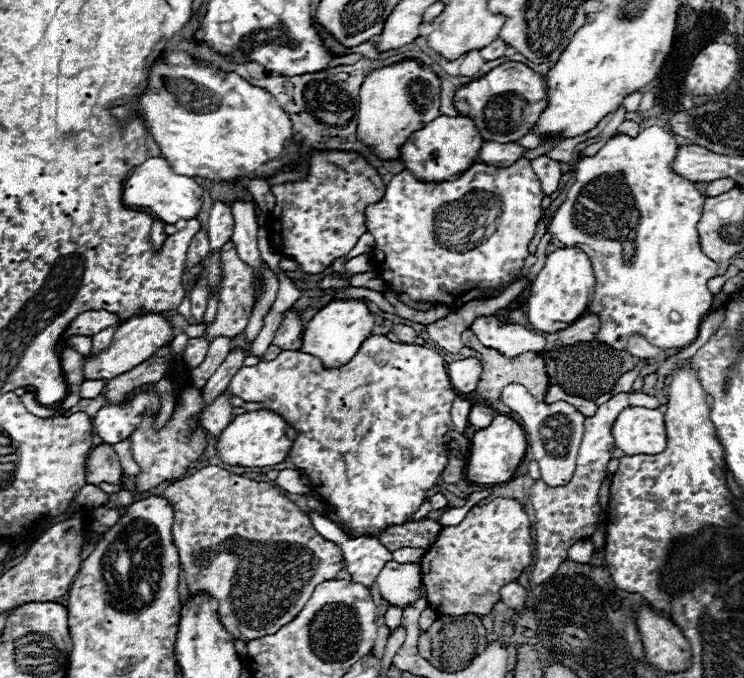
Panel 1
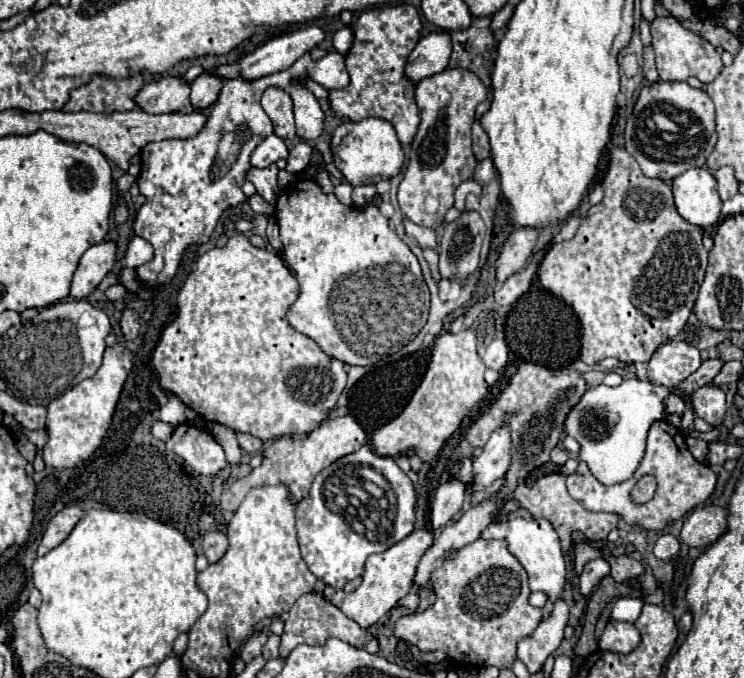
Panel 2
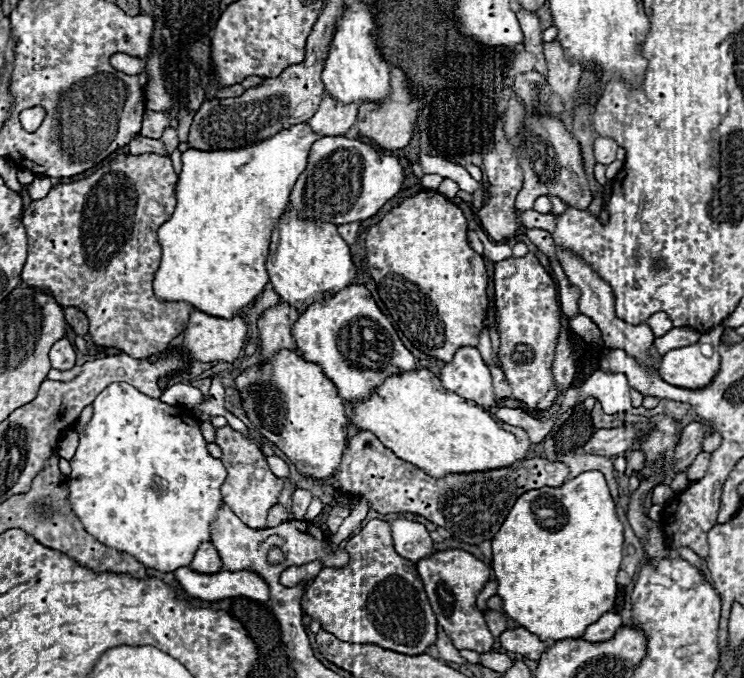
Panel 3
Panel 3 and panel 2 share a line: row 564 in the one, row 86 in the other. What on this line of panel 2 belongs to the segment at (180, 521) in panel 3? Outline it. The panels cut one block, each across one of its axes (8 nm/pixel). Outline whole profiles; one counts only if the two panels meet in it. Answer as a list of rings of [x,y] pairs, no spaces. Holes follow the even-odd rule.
[[[162,76],[144,88],[136,96],[138,106],[150,114],[168,114],[168,112],[194,112],[190,104],[190,86],[182,82],[182,78]]]

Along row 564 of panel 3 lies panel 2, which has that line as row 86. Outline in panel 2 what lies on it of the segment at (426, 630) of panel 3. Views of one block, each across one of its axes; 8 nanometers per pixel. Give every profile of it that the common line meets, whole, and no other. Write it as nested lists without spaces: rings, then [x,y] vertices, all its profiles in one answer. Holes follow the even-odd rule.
[[[392,4],[382,8],[372,8],[360,14],[354,30],[354,44],[346,54],[346,70],[350,74],[350,84],[342,90],[328,90],[328,104],[332,112],[340,118],[356,120],[364,116],[380,116],[396,128],[398,140],[410,144],[418,132],[420,114],[414,102],[416,84],[404,78],[404,66],[408,54],[420,40],[422,22],[418,10],[412,4]]]

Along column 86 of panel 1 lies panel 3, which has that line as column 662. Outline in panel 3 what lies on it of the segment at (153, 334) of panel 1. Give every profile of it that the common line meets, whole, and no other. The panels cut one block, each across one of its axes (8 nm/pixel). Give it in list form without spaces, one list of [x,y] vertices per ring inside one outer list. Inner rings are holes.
[[[718,324],[704,332],[696,344],[668,350],[662,356],[660,378],[674,386],[686,386],[690,390],[710,384],[720,368],[718,346],[722,334],[724,326]]]

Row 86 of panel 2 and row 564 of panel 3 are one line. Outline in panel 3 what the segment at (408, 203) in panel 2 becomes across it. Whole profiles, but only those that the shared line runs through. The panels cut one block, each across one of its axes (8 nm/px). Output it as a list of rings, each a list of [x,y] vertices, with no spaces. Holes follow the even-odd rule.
[[[460,548],[438,550],[430,554],[428,558],[418,560],[416,568],[424,584],[424,590],[430,598],[430,604],[434,608],[434,614],[438,618],[438,624],[452,638],[454,646],[460,650],[474,650],[474,652],[490,650],[494,644],[494,638],[484,622],[482,612],[476,608],[476,596],[488,582],[490,568],[482,560],[478,560],[474,554],[464,552]]]

